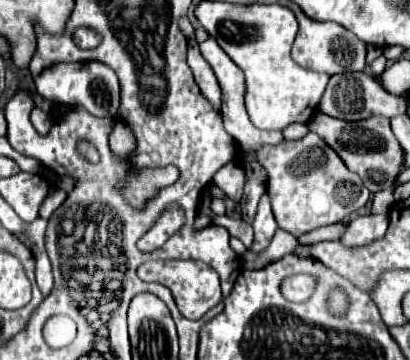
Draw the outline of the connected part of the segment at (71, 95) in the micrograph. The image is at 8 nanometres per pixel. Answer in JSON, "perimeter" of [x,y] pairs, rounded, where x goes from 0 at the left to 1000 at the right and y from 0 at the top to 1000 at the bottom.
{"perimeter":[[[188,172],[188,178],[124,178],[100,206],[85,211],[90,261],[110,278],[159,289],[159,294],[202,294],[227,322],[280,328],[290,311],[290,222],[266,183],[246,172]]]}

